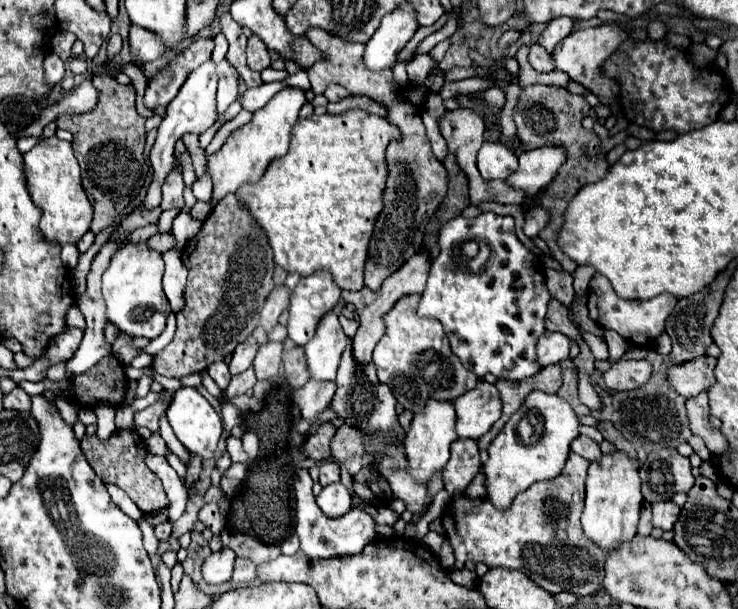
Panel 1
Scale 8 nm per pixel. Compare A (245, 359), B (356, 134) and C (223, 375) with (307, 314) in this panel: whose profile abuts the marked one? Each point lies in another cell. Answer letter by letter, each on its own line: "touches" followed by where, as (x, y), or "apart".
A: apart
B: touches (331, 277)
C: apart

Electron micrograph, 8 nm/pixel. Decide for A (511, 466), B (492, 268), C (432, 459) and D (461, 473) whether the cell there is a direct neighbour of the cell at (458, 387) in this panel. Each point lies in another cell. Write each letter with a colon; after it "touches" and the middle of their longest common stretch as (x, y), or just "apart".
A: apart
B: touches (446, 337)
C: touches (434, 399)
D: apart

